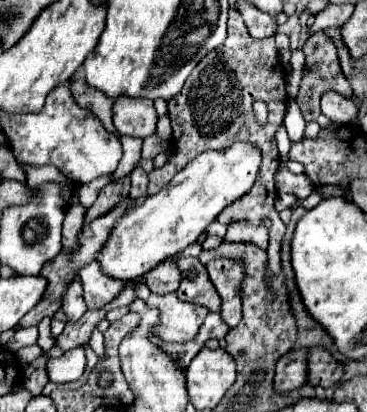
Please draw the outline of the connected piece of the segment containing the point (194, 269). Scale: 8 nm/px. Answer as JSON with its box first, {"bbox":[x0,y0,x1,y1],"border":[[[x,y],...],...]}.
{"bbox":[177,257,221,311],"border":[[[181,257],[177,259],[179,269],[183,271],[183,281],[177,289],[177,297],[187,303],[197,303],[207,307],[209,311],[221,311],[221,297],[213,289],[205,267],[197,257]]]}

